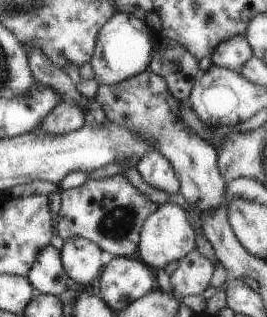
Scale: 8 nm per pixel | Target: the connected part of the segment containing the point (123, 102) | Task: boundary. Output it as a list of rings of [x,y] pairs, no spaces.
[[[147,69],[114,85],[100,84],[94,98],[104,110],[107,119],[137,134],[171,161],[179,177],[181,193],[186,201],[201,211],[214,211],[226,199],[227,182],[218,169],[216,147],[191,130],[181,118],[179,101],[170,93],[166,80]]]

